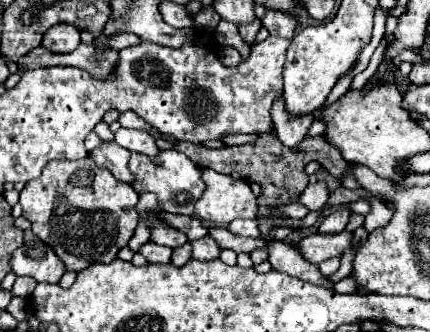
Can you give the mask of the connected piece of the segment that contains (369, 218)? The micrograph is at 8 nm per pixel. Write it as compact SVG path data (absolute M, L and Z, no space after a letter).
M370 197L370 203L372 203L372 211L366 215L366 223L364 223L364 229L368 233L372 233L372 229L376 227L384 227L392 219L392 211L384 205L384 201L376 201L374 197Z

